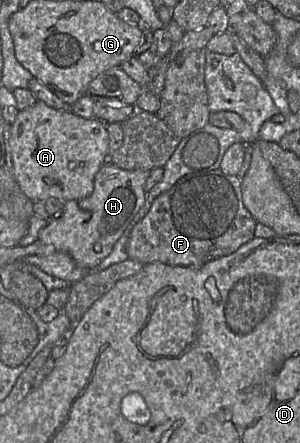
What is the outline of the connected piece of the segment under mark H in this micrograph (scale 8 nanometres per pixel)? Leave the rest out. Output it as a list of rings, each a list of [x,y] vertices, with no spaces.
[[[106,161],[95,175],[92,194],[81,200],[64,202],[63,215],[39,232],[38,241],[53,246],[57,251],[67,253],[81,268],[88,271],[96,269],[101,261],[112,252],[118,239],[144,205],[147,195],[144,185],[149,174],[150,171],[124,170]]]

